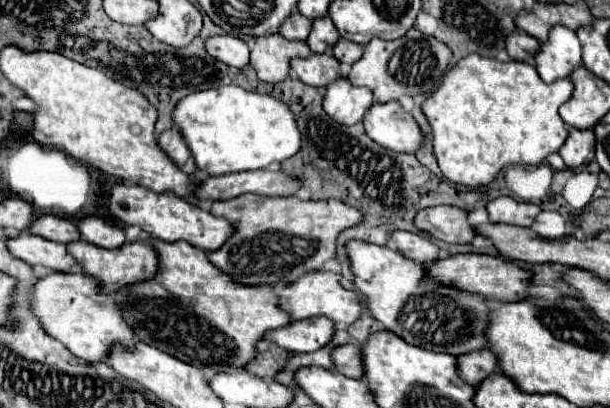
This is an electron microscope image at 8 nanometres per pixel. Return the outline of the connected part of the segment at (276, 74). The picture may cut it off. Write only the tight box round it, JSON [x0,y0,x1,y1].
[250,35,310,83]

